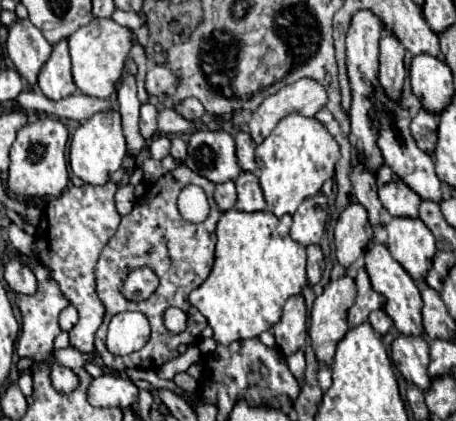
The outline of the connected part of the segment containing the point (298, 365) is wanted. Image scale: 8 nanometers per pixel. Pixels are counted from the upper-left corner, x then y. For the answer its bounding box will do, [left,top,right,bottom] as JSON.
[288,351,304,383]

